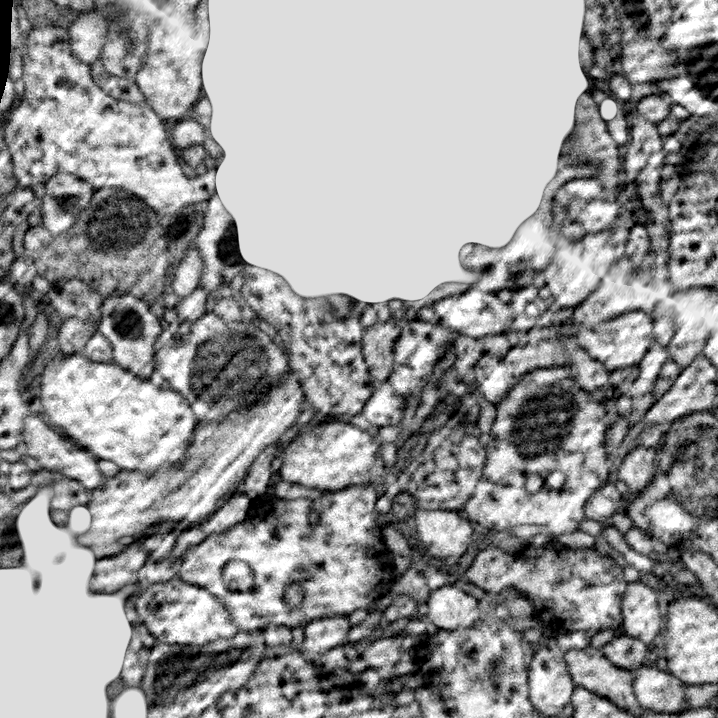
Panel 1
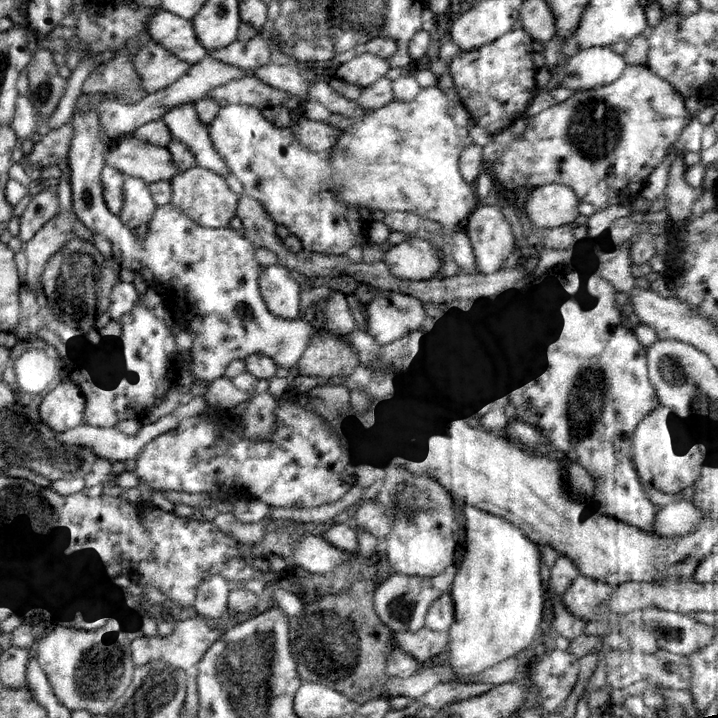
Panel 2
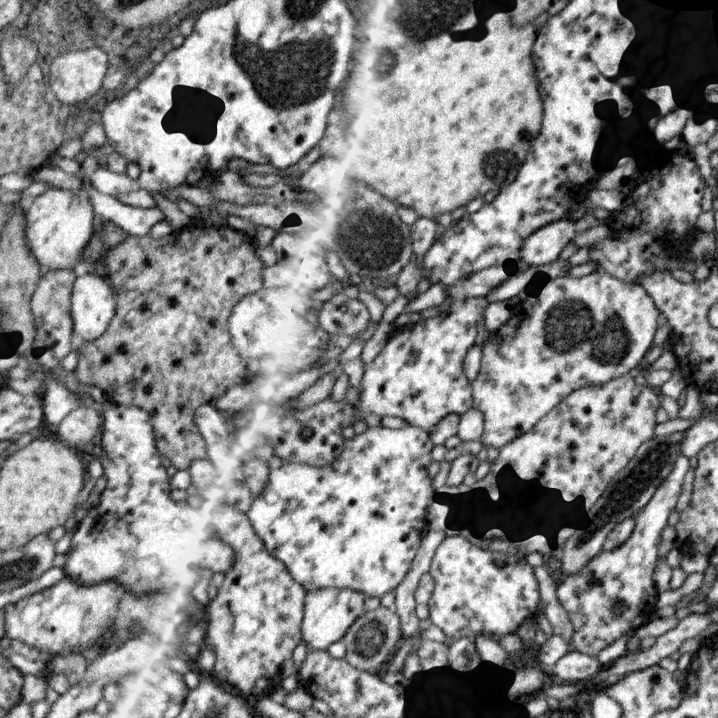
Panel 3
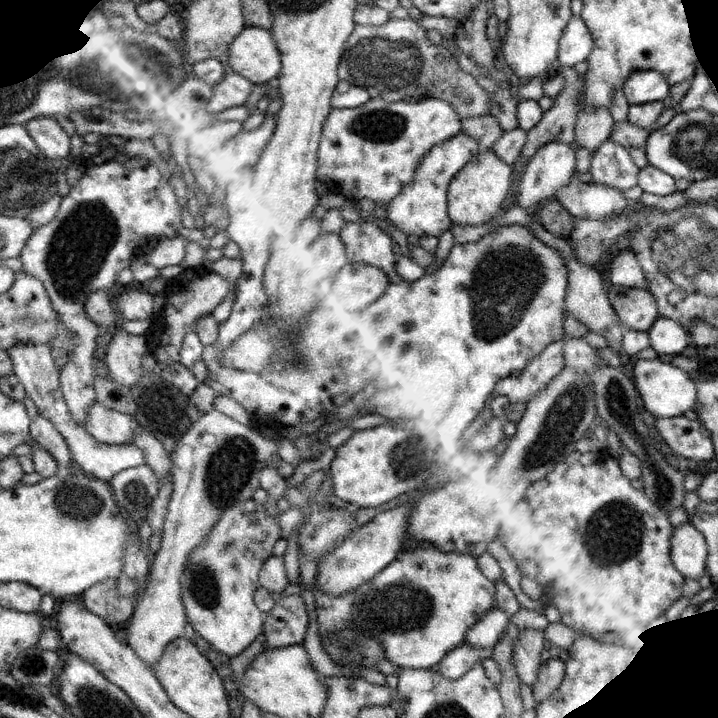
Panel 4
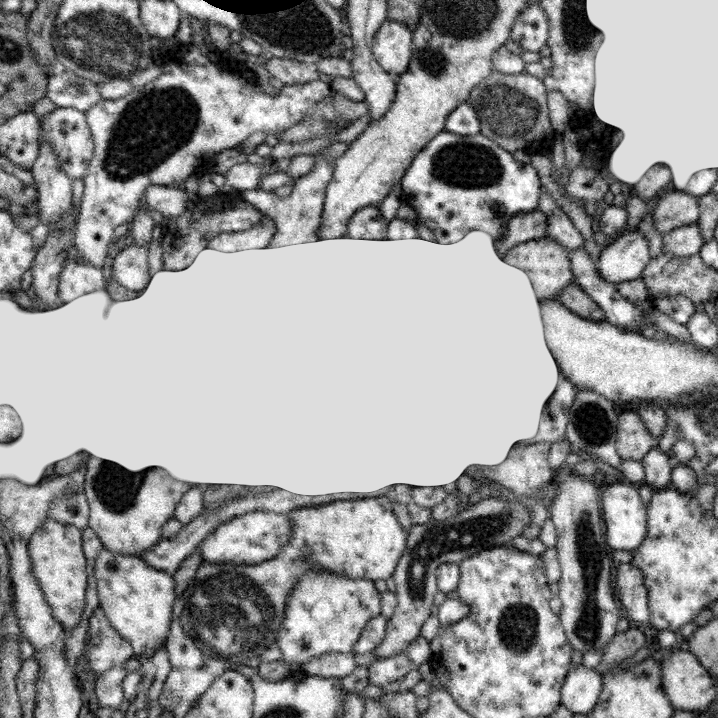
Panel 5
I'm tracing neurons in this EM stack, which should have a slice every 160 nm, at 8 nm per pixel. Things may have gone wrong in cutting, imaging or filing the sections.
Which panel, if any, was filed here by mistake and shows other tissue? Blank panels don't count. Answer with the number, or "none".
3

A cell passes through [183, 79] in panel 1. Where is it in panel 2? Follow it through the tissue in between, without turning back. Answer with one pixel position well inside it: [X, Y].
[184, 648]

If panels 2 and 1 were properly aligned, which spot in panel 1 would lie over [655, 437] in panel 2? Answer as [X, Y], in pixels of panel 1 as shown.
[187, 611]

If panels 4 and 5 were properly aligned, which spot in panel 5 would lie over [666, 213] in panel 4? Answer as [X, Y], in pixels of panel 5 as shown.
[702, 363]

